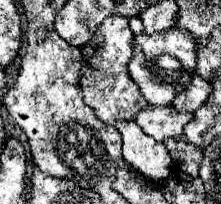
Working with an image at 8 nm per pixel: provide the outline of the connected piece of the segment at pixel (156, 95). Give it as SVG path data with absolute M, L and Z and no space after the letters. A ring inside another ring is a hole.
M172 27L164 33L154 33L154 35L146 35L140 33L134 37L132 41L132 61L128 65L134 83L140 87L142 95L146 97L146 101L150 105L168 105L172 103L172 99L176 97L176 93L182 93L188 87L188 81L192 79L192 73L196 69L196 39L190 31L180 29L180 27ZM168 55L174 57L178 61L176 69L164 69L160 67L158 57Z

